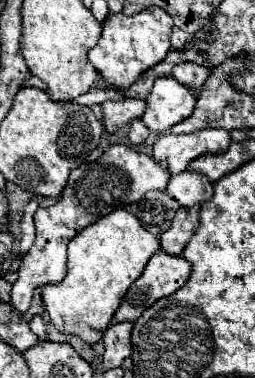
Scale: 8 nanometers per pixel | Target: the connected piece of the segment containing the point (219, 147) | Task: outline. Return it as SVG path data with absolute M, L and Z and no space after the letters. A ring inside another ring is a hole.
M201 129L187 135L165 133L153 145L155 161L167 161L169 173L181 173L195 157L225 153L231 145L231 135L225 129Z

